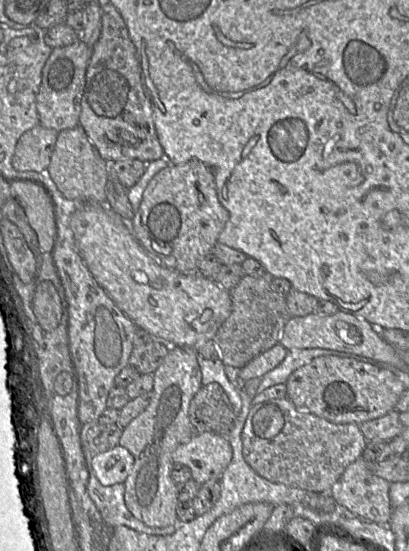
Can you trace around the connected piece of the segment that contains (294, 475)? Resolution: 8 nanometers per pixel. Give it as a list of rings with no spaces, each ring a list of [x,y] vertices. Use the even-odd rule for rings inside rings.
[[[287,397],[252,405],[242,430],[243,457],[258,475],[308,492],[329,493],[346,468],[362,456],[366,444],[360,425],[337,424],[300,411]]]

